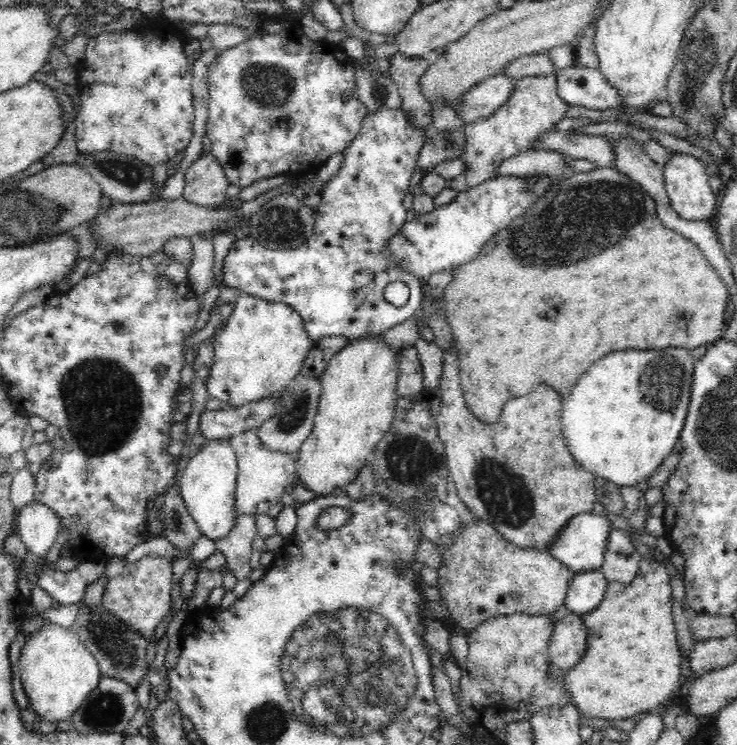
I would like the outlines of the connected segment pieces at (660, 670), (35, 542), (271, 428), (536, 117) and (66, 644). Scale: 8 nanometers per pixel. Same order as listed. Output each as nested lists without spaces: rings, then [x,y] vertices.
[[[642,558],[639,564],[638,574],[630,584],[609,582],[600,606],[590,613],[582,615],[588,633],[587,649],[585,650],[586,656],[578,662],[577,666],[574,666],[574,669],[566,672],[564,678],[564,687],[566,687],[572,703],[574,703],[576,709],[580,711],[582,717],[588,717],[590,719],[625,720],[631,718],[631,716],[636,716],[636,714],[648,712],[652,708],[656,708],[662,704],[667,704],[673,696],[682,693],[679,685],[682,657],[680,656],[676,629],[674,629],[676,624],[672,619],[672,589],[670,587],[670,578],[671,574],[668,573],[668,569],[664,564],[656,562],[654,558]]]
[[[35,500],[16,512],[15,526],[26,548],[39,558],[54,546],[61,528],[57,514]]]
[[[299,373],[282,390],[275,391],[271,397],[278,399],[280,410],[257,429],[262,444],[273,451],[297,454],[302,443],[312,434],[314,421],[318,414],[321,390],[321,379]]]
[[[555,74],[519,79],[509,99],[494,111],[494,114],[463,127],[466,148],[461,158],[466,170],[458,174],[457,178],[448,181],[450,189],[458,194],[495,179],[496,169],[501,162],[518,153],[536,150],[533,144],[542,135],[554,130],[554,124],[567,116],[568,107],[569,104],[564,102],[558,93]]]
[[[48,622],[42,630],[26,637],[20,656],[20,679],[30,701],[29,708],[51,723],[72,718],[102,678],[99,664],[79,636],[54,623]]]

